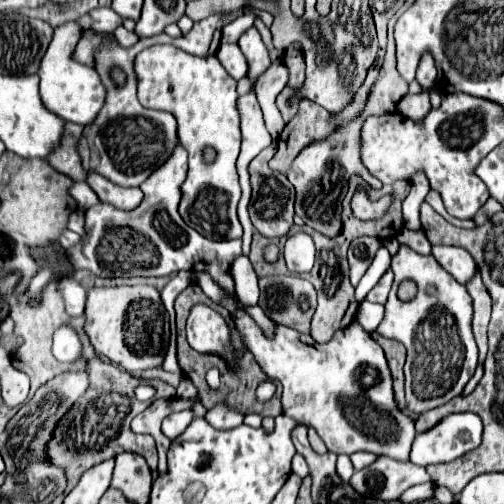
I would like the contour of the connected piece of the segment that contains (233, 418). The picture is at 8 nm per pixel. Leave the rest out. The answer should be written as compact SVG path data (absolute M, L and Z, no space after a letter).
M219 402L217 406L213 406L211 410L207 410L205 420L217 428L217 430L231 430L235 426L243 424L243 414L237 408L229 408L227 404Z

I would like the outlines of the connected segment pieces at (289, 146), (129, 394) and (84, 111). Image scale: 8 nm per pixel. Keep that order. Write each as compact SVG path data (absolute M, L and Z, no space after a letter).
M369 68L367 78L365 78L365 82L361 84L361 88L357 90L357 94L355 94L355 96L351 98L351 102L349 102L341 112L337 112L337 114L327 112L325 108L321 108L319 104L315 104L315 102L311 102L311 100L307 100L307 98L301 98L301 100L299 100L299 112L293 116L293 120L283 128L281 136L277 138L277 154L269 160L269 166L271 166L273 170L287 172L289 164L293 162L293 158L297 156L297 152L301 152L301 148L305 148L305 144L311 144L313 140L321 140L323 136L331 134L339 124L351 120L357 112L361 112L363 106L365 106L365 98L367 98L367 94L369 94L369 88L371 88L371 84L373 84L373 80L375 80L375 74L377 74L375 68Z
M91 358L85 368L89 376L87 392L71 406L71 410L57 422L53 430L53 438L47 444L47 458L53 466L65 470L67 488L65 494L79 482L81 474L91 466L115 458L121 452L135 452L147 460L151 470L157 468L157 450L155 440L151 436L141 436L131 432L131 420L141 414L151 402L139 402L135 398L135 386L141 384L133 374L117 368L107 360Z
M69 22L69 24L63 24L61 28L55 28L53 40L41 60L37 76L39 76L39 96L45 108L67 122L85 126L101 110L105 88L91 66L85 66L73 58L79 38L81 38L81 28L77 26L77 22Z

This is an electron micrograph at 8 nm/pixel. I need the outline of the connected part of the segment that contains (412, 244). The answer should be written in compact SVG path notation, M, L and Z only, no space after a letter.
M403 228L403 230L397 234L397 240L399 240L401 244L409 246L411 250L415 250L417 254L429 254L429 252L431 252L431 244L429 244L429 240L423 236L421 230L411 232L411 230Z

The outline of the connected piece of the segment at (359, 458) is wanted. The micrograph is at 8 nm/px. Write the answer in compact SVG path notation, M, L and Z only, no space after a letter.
M369 452L351 454L351 462L353 462L353 468L355 468L355 470L361 470L361 468L369 466L373 460L377 460L377 456L375 456L375 454L369 454Z

